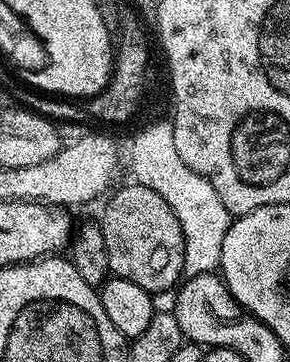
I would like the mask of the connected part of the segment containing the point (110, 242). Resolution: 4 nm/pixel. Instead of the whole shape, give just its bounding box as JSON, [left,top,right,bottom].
[101,185,185,296]

